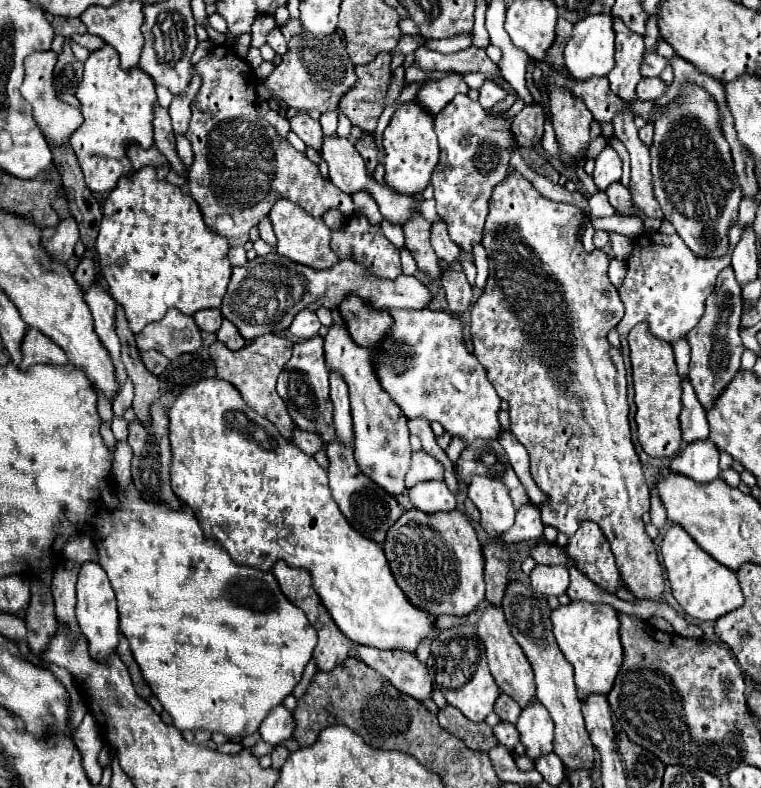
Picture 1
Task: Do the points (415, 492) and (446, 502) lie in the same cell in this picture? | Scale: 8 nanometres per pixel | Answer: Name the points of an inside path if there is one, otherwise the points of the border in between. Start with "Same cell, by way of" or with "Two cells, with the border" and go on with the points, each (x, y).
Same cell, by way of (430, 505)

